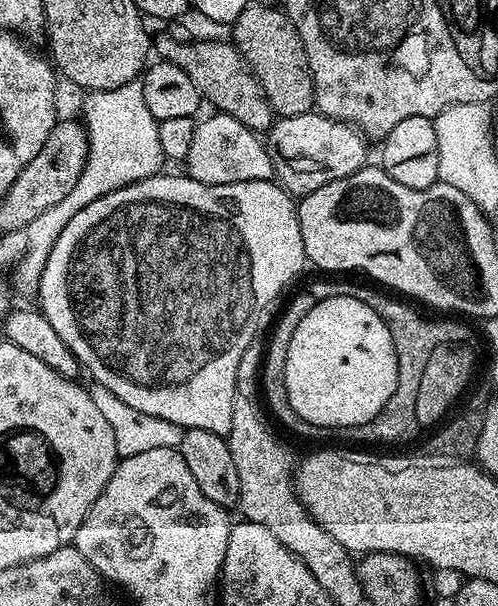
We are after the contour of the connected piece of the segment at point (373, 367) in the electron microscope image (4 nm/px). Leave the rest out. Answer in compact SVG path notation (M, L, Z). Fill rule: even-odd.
M325 296L316 299L310 310L301 318L297 330L293 330L293 338L289 341L289 354L285 358L283 373L285 374L285 390L289 394L289 406L293 406L293 410L297 410L300 418L312 429L358 428L361 424L369 423L383 409L385 402L389 402L389 398L397 386L397 354L393 350L393 338L389 334L389 326L380 318L377 310L373 310L373 306L365 306L365 302L361 302L352 296Z

